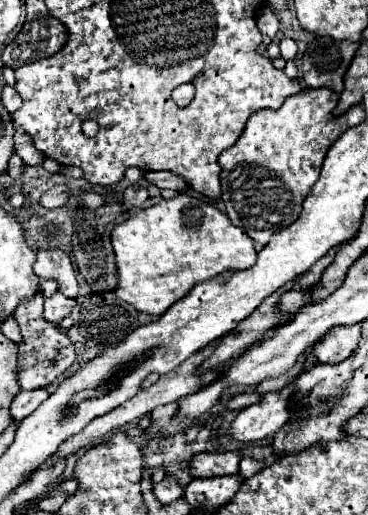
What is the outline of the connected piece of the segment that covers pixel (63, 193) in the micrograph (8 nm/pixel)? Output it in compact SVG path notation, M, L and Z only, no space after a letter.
M58 185L42 195L40 198L40 205L46 207L46 209L56 209L56 207L66 205L68 197L70 197L70 187Z

